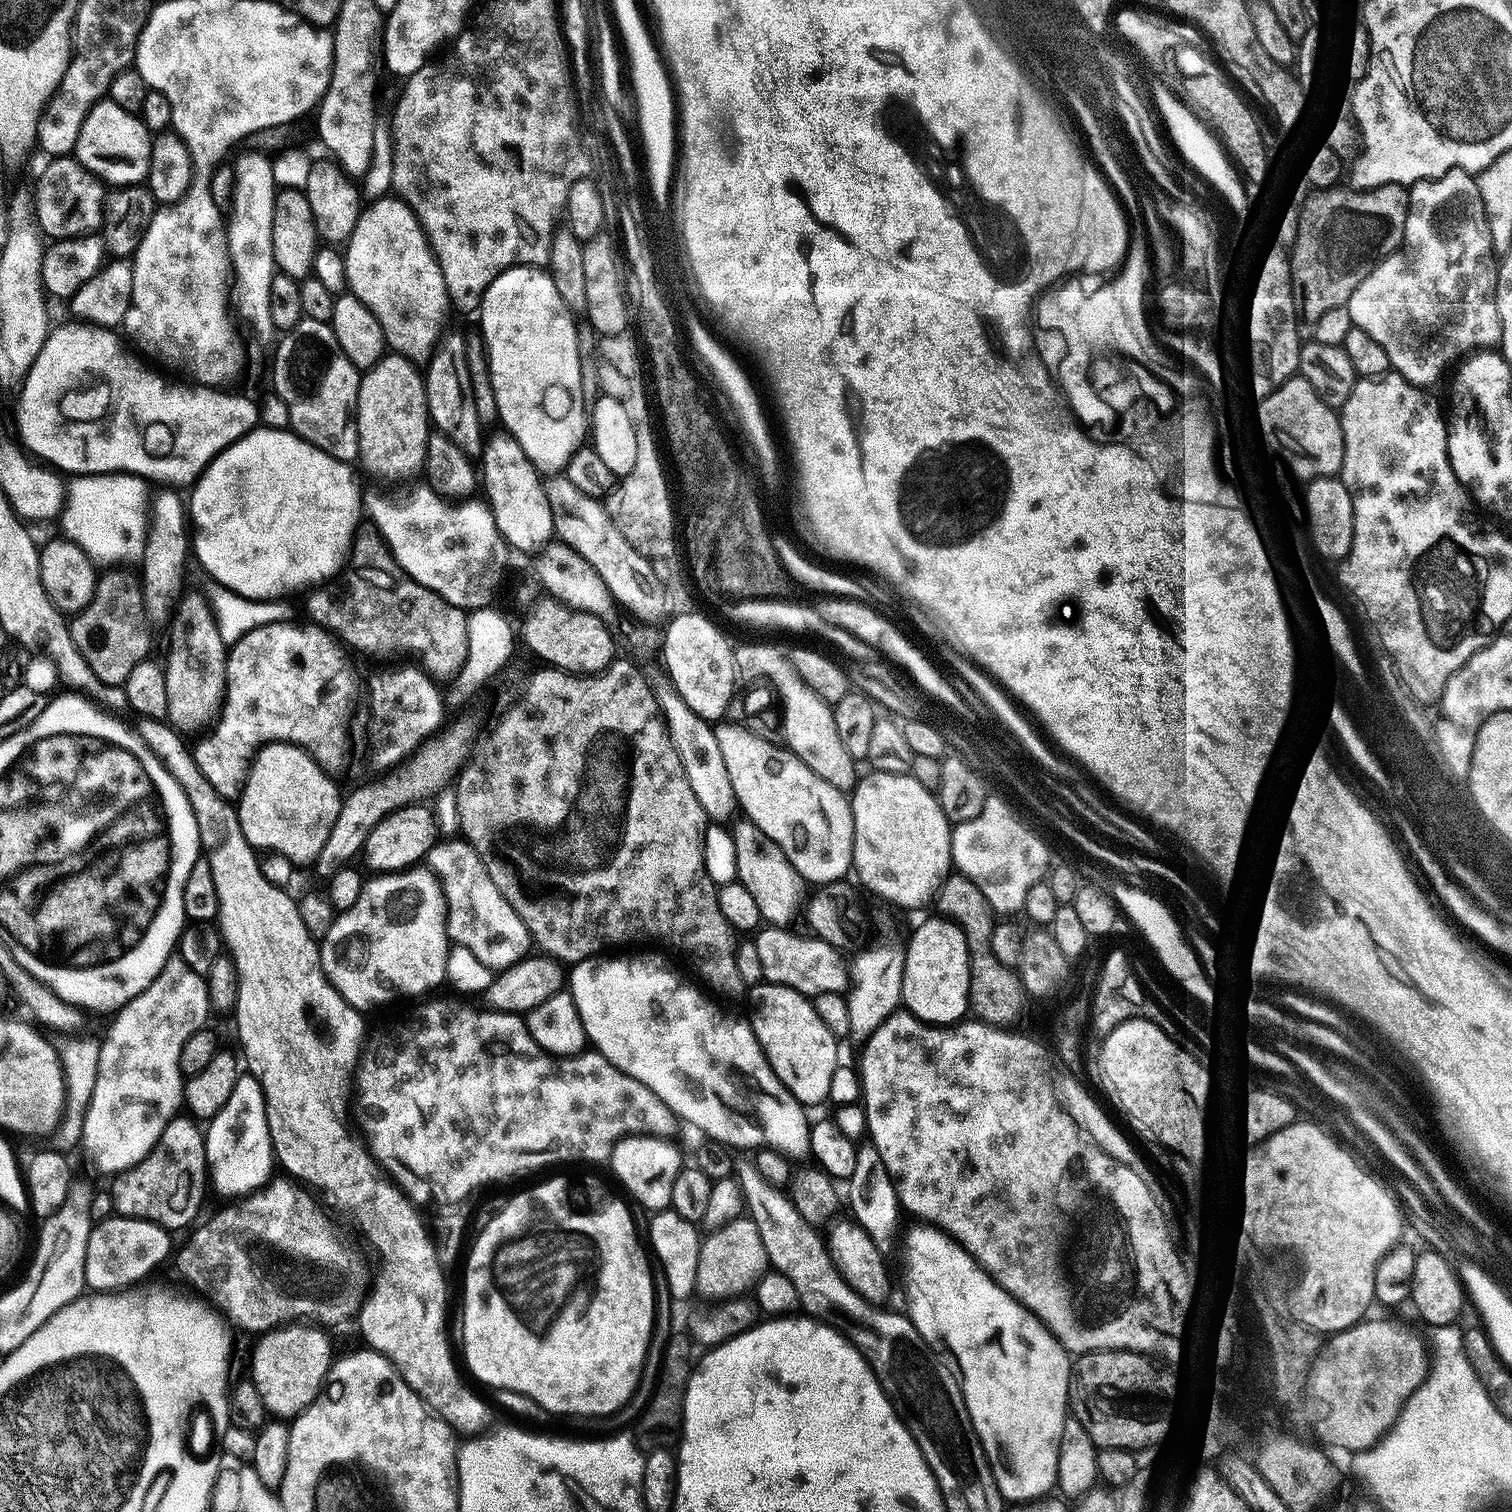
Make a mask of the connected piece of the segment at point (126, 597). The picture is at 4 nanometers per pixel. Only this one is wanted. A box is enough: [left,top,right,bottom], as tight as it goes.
[70,570,152,686]

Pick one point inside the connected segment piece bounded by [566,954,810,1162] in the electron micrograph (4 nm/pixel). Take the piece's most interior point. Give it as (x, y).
(647, 1021)

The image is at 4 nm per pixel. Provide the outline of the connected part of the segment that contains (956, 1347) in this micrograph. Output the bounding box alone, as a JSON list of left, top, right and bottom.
[904,1222,1070,1502]

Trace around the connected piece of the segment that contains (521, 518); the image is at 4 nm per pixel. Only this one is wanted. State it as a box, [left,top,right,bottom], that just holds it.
[478,430,554,552]

